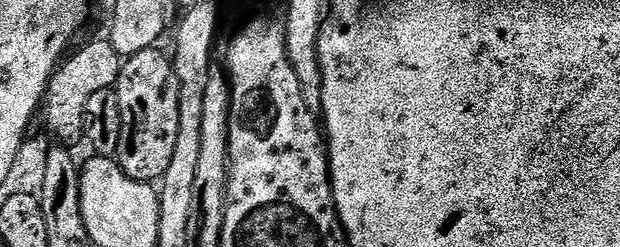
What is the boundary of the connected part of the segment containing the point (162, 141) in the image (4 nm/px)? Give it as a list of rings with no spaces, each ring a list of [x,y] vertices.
[[[158,47],[126,57],[119,72],[117,91],[121,102],[121,142],[114,159],[129,178],[143,184],[162,181],[177,143],[179,84],[172,57]]]

